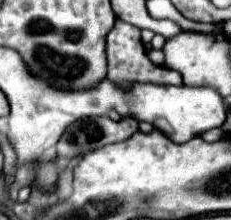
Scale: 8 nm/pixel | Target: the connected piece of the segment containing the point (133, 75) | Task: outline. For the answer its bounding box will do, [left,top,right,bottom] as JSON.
[107,20,181,86]

